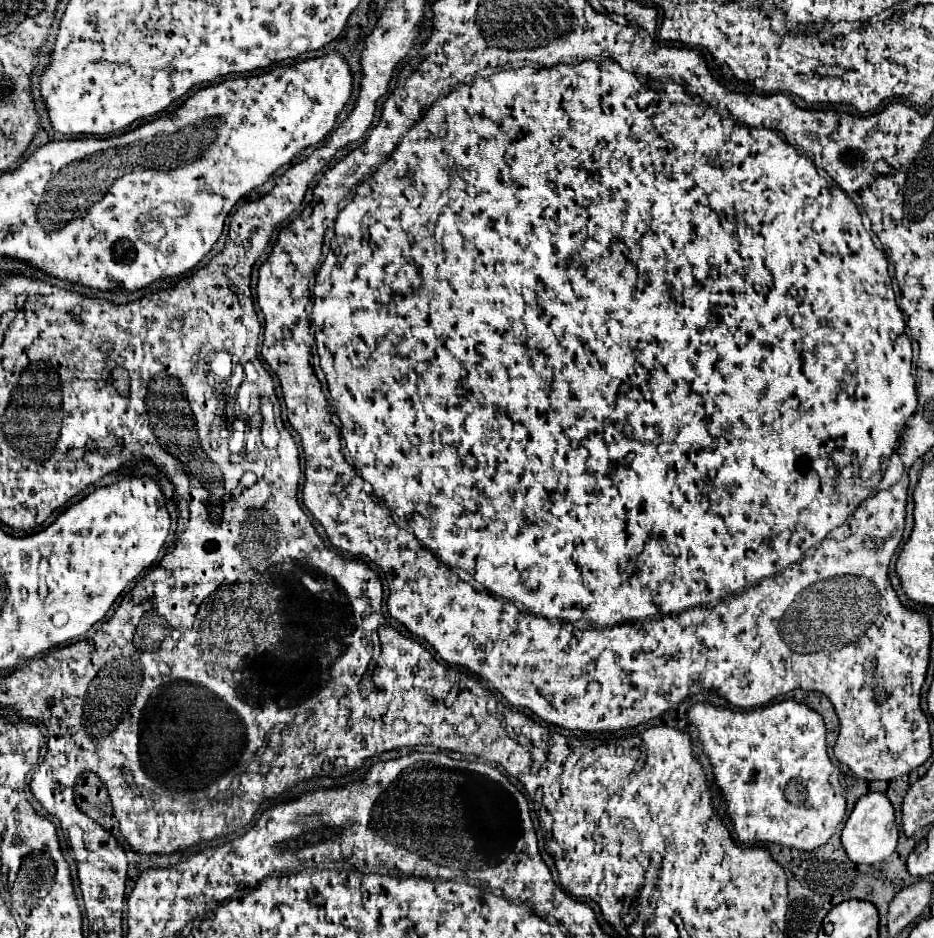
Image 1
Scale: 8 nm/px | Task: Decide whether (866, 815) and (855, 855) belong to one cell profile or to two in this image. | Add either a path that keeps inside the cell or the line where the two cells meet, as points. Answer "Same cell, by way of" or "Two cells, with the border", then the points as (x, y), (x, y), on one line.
Same cell, by way of (854, 834)

